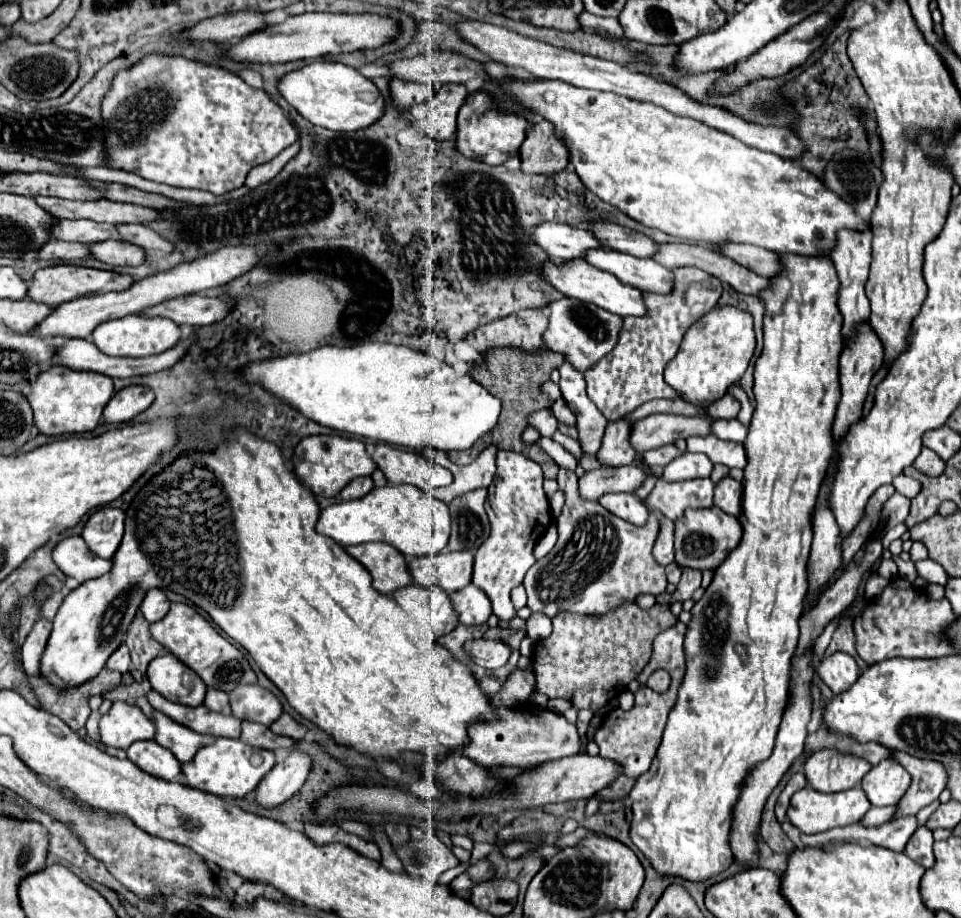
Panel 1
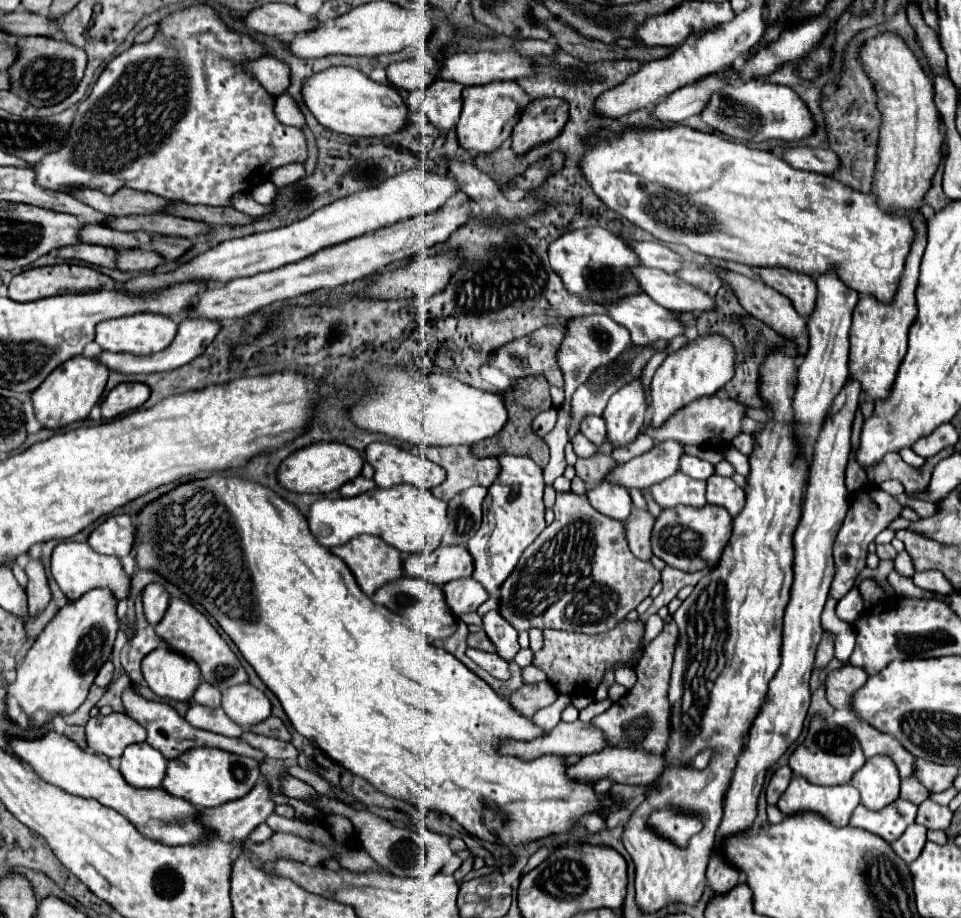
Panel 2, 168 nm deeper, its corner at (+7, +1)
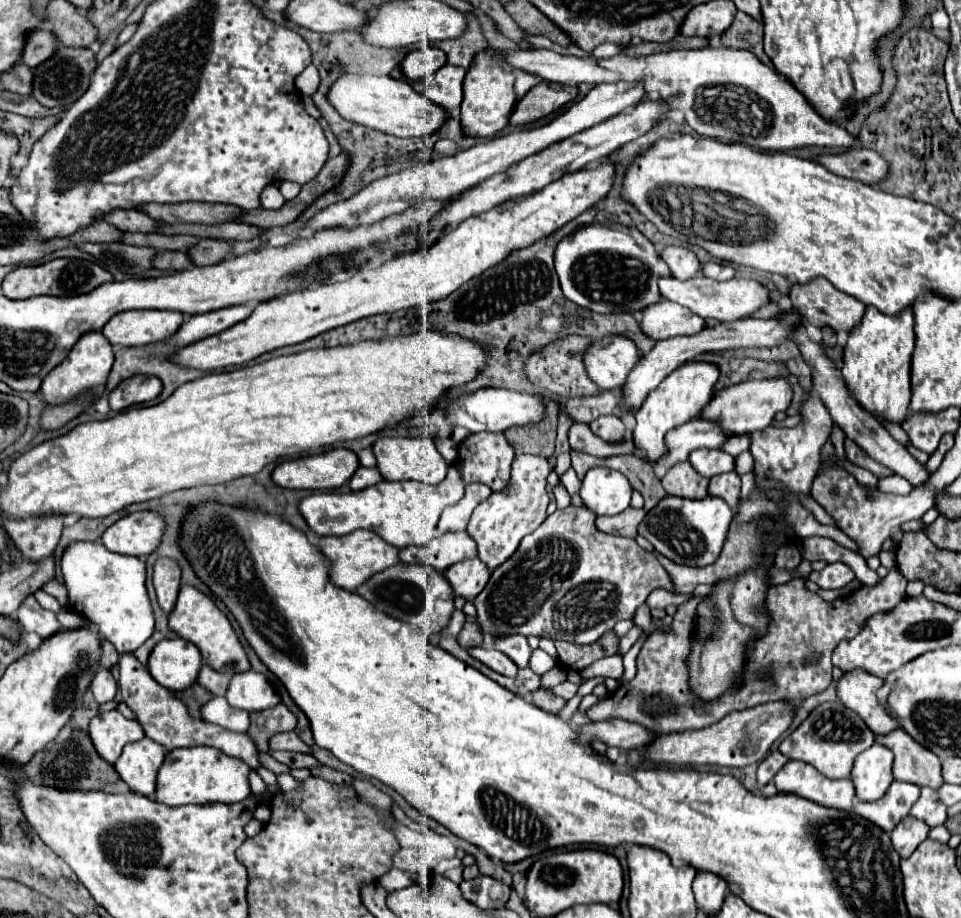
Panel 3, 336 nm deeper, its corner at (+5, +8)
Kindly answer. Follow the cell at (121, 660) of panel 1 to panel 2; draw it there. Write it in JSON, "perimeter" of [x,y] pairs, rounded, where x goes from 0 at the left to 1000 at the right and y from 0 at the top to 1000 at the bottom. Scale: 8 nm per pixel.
{"perimeter":[[[112,719],[112,721],[104,728],[104,732],[102,732],[102,736],[100,736],[100,745],[102,745],[102,747],[110,747],[110,745],[117,741],[117,734],[119,734],[119,723]]]}

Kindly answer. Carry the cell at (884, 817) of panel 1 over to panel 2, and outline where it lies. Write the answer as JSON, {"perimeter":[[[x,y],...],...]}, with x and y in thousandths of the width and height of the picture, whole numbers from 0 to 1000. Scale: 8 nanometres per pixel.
{"perimeter":[[[947,845],[945,850],[939,850],[937,869],[947,871],[947,874],[951,874],[951,876],[959,876],[959,874],[966,869],[966,861],[964,861],[951,845]]]}

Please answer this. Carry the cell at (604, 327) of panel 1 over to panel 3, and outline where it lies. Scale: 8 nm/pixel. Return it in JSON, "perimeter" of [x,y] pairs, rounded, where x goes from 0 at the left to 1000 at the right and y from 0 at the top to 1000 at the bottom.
{"perimeter":[[[639,365],[618,371],[608,387],[608,395],[614,413],[622,417],[624,424],[637,426],[649,422],[653,406],[660,402],[666,389],[668,387],[660,371]]]}

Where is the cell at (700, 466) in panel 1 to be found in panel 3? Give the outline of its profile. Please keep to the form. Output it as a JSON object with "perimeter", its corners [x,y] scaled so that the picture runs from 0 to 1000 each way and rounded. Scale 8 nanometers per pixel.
{"perimeter":[[[722,489],[716,502],[733,520],[764,513],[764,498],[751,489]]]}

